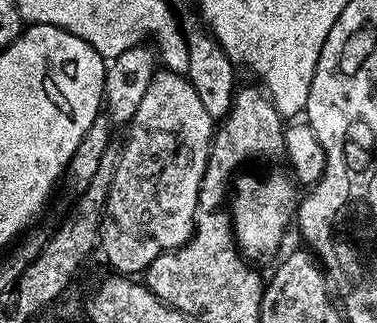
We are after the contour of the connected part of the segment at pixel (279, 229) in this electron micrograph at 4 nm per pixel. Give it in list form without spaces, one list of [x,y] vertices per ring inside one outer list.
[[[288,171],[265,172],[262,176],[238,175],[231,184],[231,223],[237,250],[250,262],[269,260],[281,248],[285,231],[294,223],[299,203],[299,188]]]

